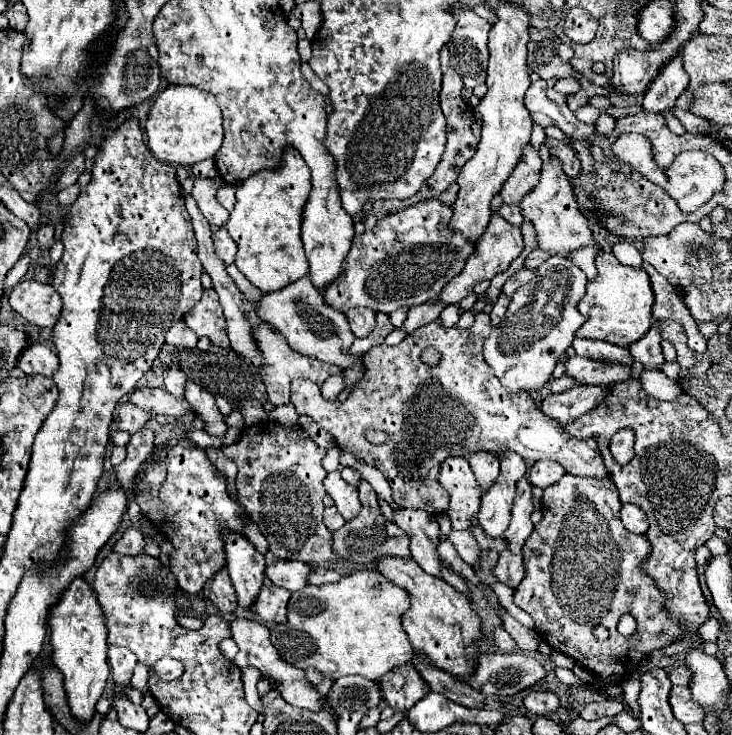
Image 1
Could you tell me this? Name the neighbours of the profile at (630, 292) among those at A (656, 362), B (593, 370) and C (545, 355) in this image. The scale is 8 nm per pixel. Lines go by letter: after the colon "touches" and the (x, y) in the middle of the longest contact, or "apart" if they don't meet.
A: touches (643, 335)
B: apart
C: touches (579, 310)

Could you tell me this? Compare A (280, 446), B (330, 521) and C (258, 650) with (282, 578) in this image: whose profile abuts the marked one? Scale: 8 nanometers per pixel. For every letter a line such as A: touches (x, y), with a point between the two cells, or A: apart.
A: touches (296, 560)
B: apart
C: apart

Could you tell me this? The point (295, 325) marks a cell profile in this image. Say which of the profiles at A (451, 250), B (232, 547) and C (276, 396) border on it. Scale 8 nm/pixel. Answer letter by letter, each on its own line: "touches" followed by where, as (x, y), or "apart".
A: touches (330, 306)
B: apart
C: touches (296, 350)

